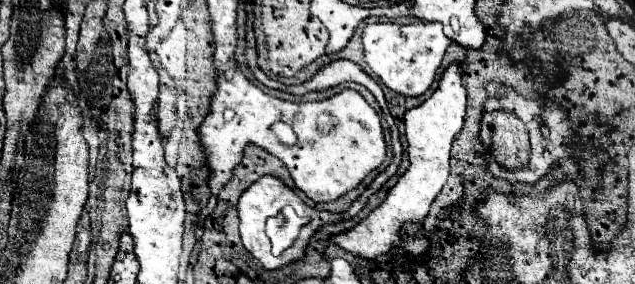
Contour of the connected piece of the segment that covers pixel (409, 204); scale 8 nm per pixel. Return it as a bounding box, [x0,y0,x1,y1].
[331,62,467,262]

